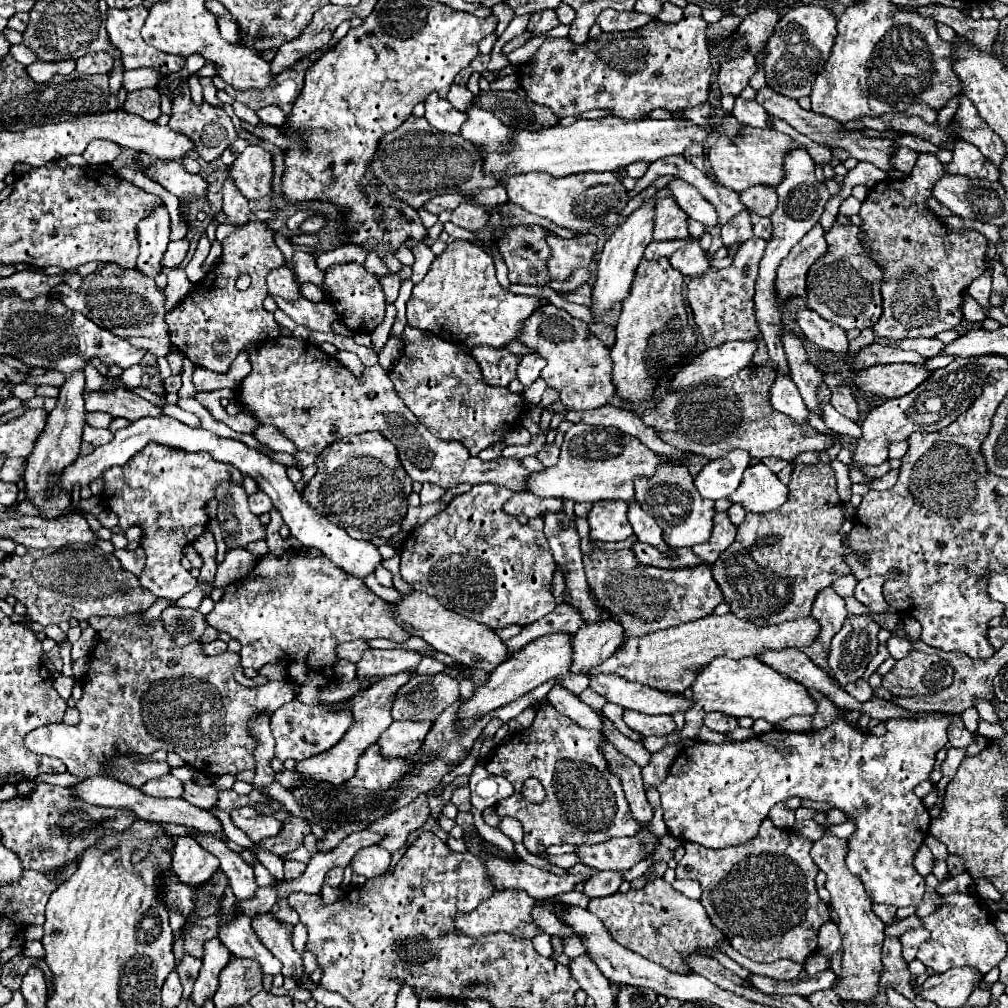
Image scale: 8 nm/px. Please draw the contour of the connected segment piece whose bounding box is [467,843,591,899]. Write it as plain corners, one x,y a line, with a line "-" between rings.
467,843
467,849
479,859
483,859
483,863
487,865
491,873
491,881
497,889
523,889
535,899
545,899
545,897
573,891
577,883
585,883
587,879
591,879
589,875
559,877
547,869
539,869
523,861
511,863
507,859
491,857
491,855
485,855
479,843

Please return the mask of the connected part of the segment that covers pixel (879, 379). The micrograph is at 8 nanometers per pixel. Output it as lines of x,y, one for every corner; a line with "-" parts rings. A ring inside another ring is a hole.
873,365
853,375
853,383
863,393
881,397
903,397
923,383
931,371
925,365

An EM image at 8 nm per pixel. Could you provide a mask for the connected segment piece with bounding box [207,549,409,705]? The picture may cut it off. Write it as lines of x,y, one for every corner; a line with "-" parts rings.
289,549
283,557
267,553
257,561
257,567
247,577
227,585
223,599
217,601
213,611
207,615
207,623
217,631
227,631
241,643
241,667
261,669
263,663
275,659
285,661
297,699
307,705
319,705
321,687
333,683
333,665
337,663
335,647
339,643
369,637
383,637
395,643
405,643
409,639
407,631
395,623
391,605
377,597
361,579
339,571
339,567
335,567
335,563
331,563
327,557
309,559
293,549

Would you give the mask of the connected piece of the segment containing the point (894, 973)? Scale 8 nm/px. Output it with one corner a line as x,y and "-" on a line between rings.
887,937
883,943
883,979
879,981
879,987
893,987
910,1001
915,995
910,981
912,975
908,963
901,957
901,943
897,937

